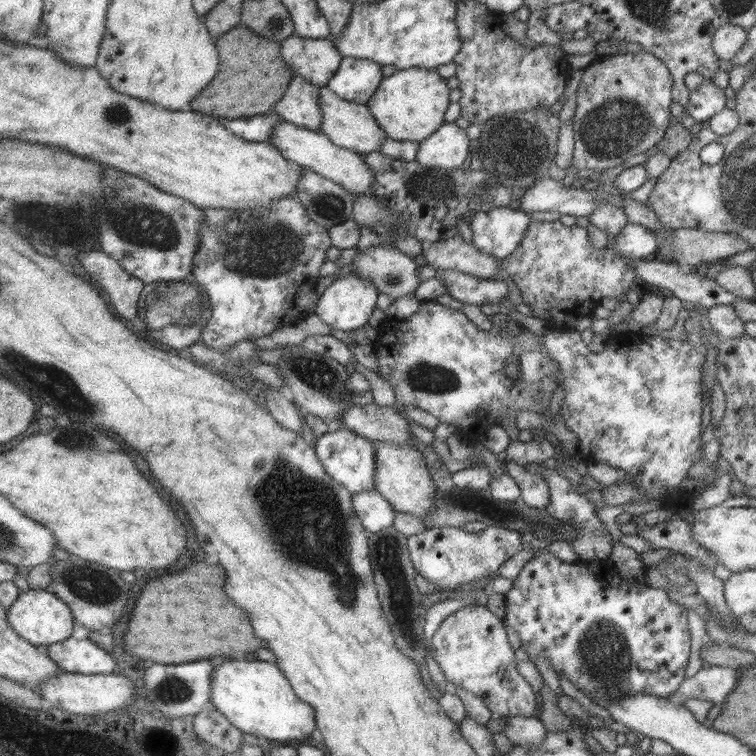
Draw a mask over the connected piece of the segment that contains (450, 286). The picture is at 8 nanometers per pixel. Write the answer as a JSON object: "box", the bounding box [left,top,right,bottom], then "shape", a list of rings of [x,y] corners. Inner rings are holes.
{"box":[435,269,507,304],"shape":[[[438,269],[435,277],[446,286],[449,296],[462,304],[499,304],[501,296],[507,297],[507,284],[502,280],[477,278],[451,269]]]}

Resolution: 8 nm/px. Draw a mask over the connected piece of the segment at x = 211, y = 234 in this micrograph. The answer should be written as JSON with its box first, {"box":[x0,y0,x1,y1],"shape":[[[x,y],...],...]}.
{"box":[190,196,331,352],"shape":[[[282,196],[260,209],[199,209],[204,221],[191,257],[190,281],[199,285],[208,296],[210,315],[200,328],[199,336],[208,347],[221,352],[234,342],[246,340],[248,336],[268,335],[313,312],[311,303],[315,304],[319,298],[315,293],[318,268],[327,260],[324,252],[331,244],[328,230],[309,220],[297,199]]]}

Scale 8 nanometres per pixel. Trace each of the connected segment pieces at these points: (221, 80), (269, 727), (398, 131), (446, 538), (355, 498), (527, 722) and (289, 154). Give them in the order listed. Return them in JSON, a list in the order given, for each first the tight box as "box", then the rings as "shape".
[{"box":[187,24,293,118],"shape":[[[237,24],[214,40],[218,54],[218,69],[209,84],[195,94],[187,108],[215,118],[239,118],[270,112],[279,100],[293,73],[280,57],[280,43],[264,39],[244,25]]]},{"box":[209,660,315,742],"shape":[[[223,660],[215,662],[210,672],[209,702],[245,736],[263,736],[267,742],[303,741],[315,728],[312,708],[299,700],[288,680],[271,661]]]},{"box":[365,69,450,142],"shape":[[[436,69],[396,70],[379,81],[379,86],[365,105],[387,139],[419,142],[444,123],[443,114],[449,105],[450,92],[446,84],[446,79]]]},{"box":[406,524,520,590],"shape":[[[503,524],[489,525],[483,530],[466,531],[463,527],[431,527],[423,529],[410,537],[406,537],[408,555],[413,569],[422,578],[431,582],[438,590],[457,590],[459,586],[472,583],[486,576],[496,575],[505,560],[513,556],[520,548],[520,534],[515,528],[507,528]]]},{"box":[351,489,392,534],"shape":[[[375,489],[359,490],[351,496],[351,509],[359,517],[366,534],[392,524],[391,505]]]},{"box":[503,717,546,749],"shape":[[[507,717],[503,734],[513,745],[534,749],[543,740],[546,728],[537,717]]]},{"box":[265,119,374,195],"shape":[[[281,119],[272,128],[271,134],[265,142],[274,146],[287,161],[291,160],[291,162],[295,162],[305,170],[311,170],[327,180],[332,180],[335,184],[339,184],[339,186],[355,195],[368,194],[370,184],[374,178],[372,178],[371,171],[363,162],[362,155],[335,146],[327,136],[318,130],[303,128]]]}]

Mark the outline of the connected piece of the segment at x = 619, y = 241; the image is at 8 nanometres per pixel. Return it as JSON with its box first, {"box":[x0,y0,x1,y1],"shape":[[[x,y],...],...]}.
{"box":[612,222,657,258],"shape":[[[627,222],[623,230],[615,236],[612,250],[625,258],[652,258],[653,254],[657,251],[656,237],[647,228]]]}

